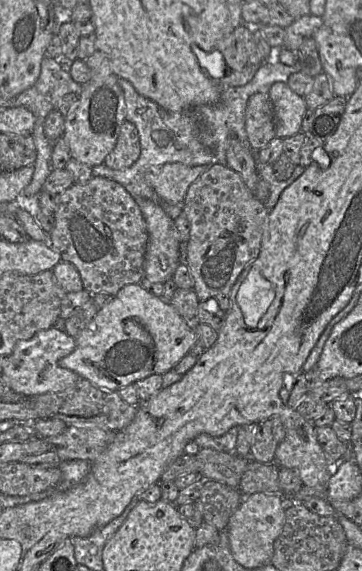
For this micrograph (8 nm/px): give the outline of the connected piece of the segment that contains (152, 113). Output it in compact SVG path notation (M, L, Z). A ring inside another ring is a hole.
M263 62L254 75L253 79L247 84L239 87L229 87L222 89L217 103L196 106L180 112L171 112L162 108L154 101L140 95L128 80L118 77L118 84L123 91L125 99L125 120L133 123L138 130L141 153L138 160L132 166L123 170L111 169L104 163L97 165L92 168L92 177L104 177L121 184L133 198L144 198L155 202L161 206L164 212L172 220L176 220L183 211L183 203L172 205L163 201L146 183L146 172L152 167L161 166L166 163L182 163L187 166L203 166L213 164L226 165L226 152L232 138L237 138L246 147L249 147L249 141L245 129L245 114L247 102L250 96L260 92L268 93L273 83L287 83L289 76L298 71L298 66L289 66L281 62Z

